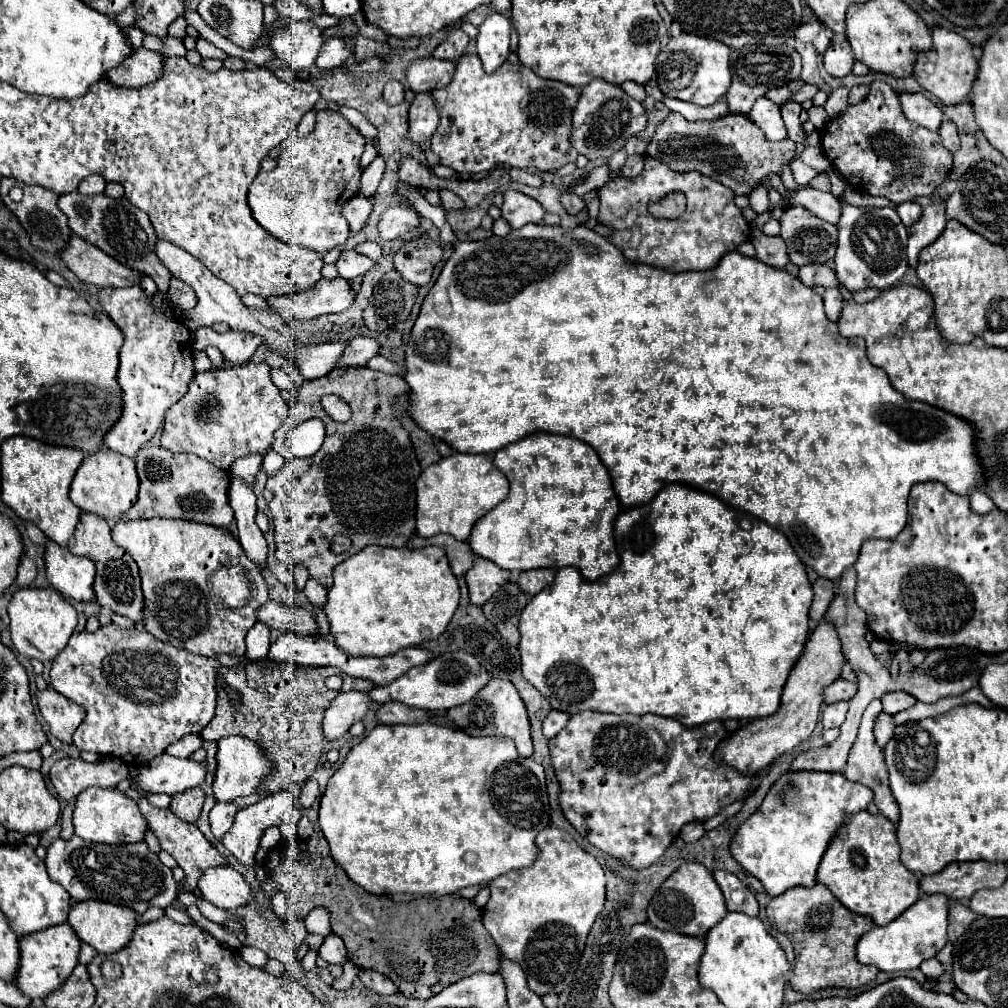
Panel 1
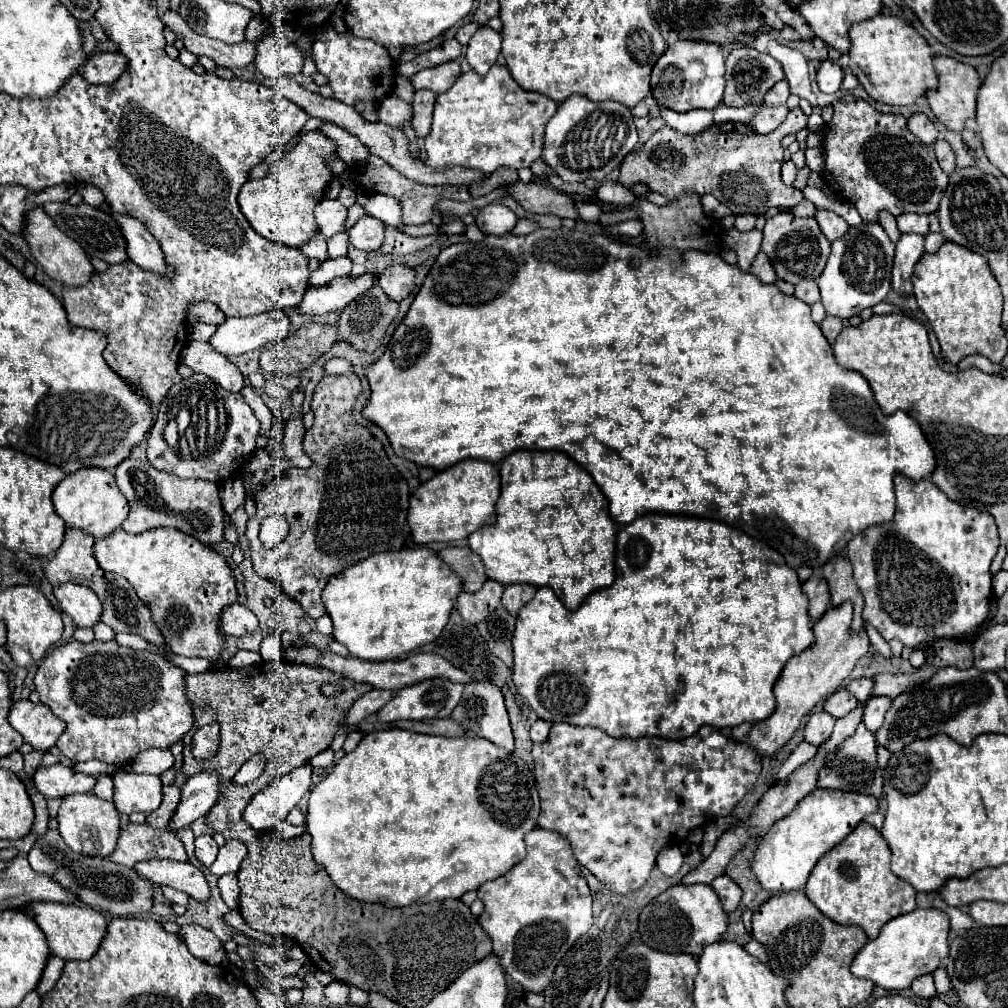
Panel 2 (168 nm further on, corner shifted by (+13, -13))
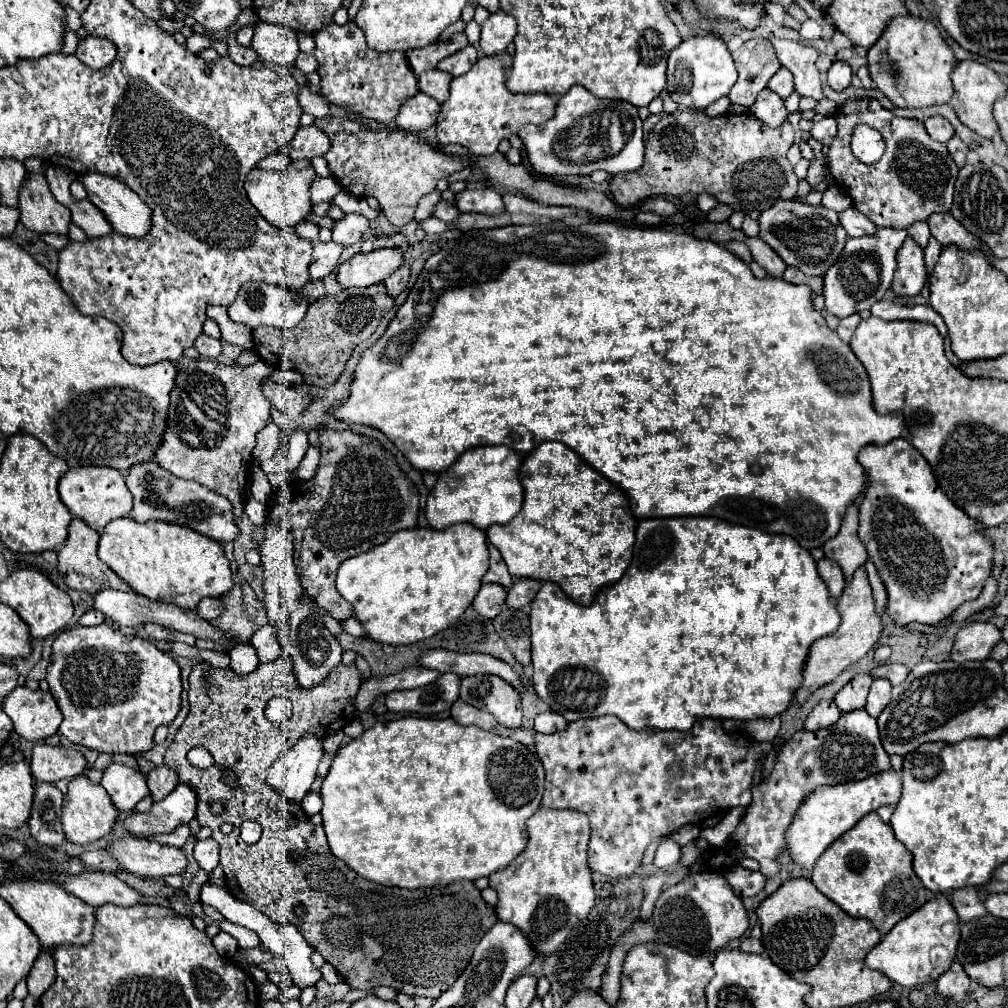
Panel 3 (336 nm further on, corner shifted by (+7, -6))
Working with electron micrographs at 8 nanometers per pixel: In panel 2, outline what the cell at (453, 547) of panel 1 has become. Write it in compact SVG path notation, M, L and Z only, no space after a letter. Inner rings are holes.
M446 546L438 550L438 556L462 578L462 592L476 592L486 580L482 560L474 552L468 552L466 546Z

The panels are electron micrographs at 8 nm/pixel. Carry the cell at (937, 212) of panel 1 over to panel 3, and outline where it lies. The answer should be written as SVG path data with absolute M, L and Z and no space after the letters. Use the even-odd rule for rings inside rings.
M908 237L898 249L896 261L898 261L898 267L894 271L892 291L898 297L918 295L928 279L928 273L924 267L924 249L912 237Z

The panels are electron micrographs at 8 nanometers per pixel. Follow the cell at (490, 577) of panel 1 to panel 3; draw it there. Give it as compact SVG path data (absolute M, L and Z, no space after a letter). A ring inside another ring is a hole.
M482 585L478 595L474 597L474 611L480 613L482 617L494 619L506 603L506 589L502 585Z

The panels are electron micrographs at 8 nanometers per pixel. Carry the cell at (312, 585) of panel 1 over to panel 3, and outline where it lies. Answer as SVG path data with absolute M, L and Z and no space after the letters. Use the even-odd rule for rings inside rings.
M348 619L348 621L344 621L342 627L344 627L346 633L350 633L350 635L354 635L354 637L368 637L366 629L364 629L364 627L360 625L360 621L356 621L356 619Z

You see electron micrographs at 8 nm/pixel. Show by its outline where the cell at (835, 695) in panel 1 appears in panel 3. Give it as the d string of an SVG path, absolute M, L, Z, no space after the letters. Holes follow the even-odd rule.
M858 673L850 683L846 683L840 693L836 695L836 705L840 711L852 711L860 709L866 705L866 697L872 685L872 675L870 673Z

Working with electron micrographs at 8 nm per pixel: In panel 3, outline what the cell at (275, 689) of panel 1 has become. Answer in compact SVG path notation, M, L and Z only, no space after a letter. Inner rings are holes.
M280 657L280 659L276 659L276 661L258 665L258 669L252 671L252 673L248 673L248 675L236 675L236 673L232 673L232 669L214 669L214 667L210 667L208 663L198 663L198 665L192 669L192 673L190 673L190 689L188 689L190 713L188 713L188 717L184 719L182 727L176 731L174 741L168 745L168 749L166 749L166 753L164 753L164 763L166 763L170 769L176 771L180 783L190 785L190 787L194 789L196 799L198 799L198 803L196 803L196 819L198 819L198 823L200 823L202 827L212 829L212 839L220 845L220 865L222 865L222 871L224 871L224 877L226 877L226 889L228 889L238 901L250 903L256 911L264 913L266 917L270 917L270 919L276 921L276 923L288 923L288 921L292 921L292 923L298 927L298 931L304 935L304 939L306 939L316 951L320 951L322 957L324 957L324 959L338 971L338 975L350 985L350 989L374 989L374 987L380 987L380 985L388 985L388 987L394 987L396 991L406 993L406 995L420 995L420 997L438 999L446 989L450 989L450 987L454 985L454 981L460 977L460 973L468 967L468 963L470 963L470 959L472 959L472 953L474 953L474 947L478 945L480 937L484 937L484 933L496 923L496 919L498 919L498 917L496 917L496 911L494 911L494 907L490 907L490 905L482 899L480 891L476 889L476 885L474 885L472 881L456 881L456 883L450 883L450 885L446 885L446 887L428 887L428 889L410 891L410 889L400 889L400 887L384 887L384 885L372 883L372 881L368 881L368 879L356 875L344 861L340 861L340 859L328 849L324 827L322 827L322 825L310 823L310 817L302 811L300 804L292 803L292 801L288 801L288 799L276 799L276 797L278 797L276 789L272 789L272 787L266 783L266 769L276 761L276 757L282 753L282 749L292 747L300 737L304 737L304 735L308 735L308 733L316 733L318 737L326 737L330 731L340 729L340 725L346 727L346 725L354 719L354 713L356 713L356 711L354 711L354 697L356 697L356 693L358 693L360 683L362 683L362 681L360 681L360 671L358 671L356 667L338 665L338 667L328 675L328 681L324 681L324 685L318 685L316 689L304 689L304 691L300 691L300 689L296 689L296 677L292 677L292 669L290 669L290 667L292 667L290 661L288 661L286 657ZM272 697L288 697L288 699L294 703L294 715L292 715L292 719L288 719L286 723L270 723L270 721L264 717L264 707L266 707L266 703L268 703ZM192 747L204 747L204 749L208 749L210 755L214 757L214 765L208 767L208 769L196 769L196 767L192 767L192 765L188 763L188 759L186 759L186 753L188 753ZM224 769L230 769L230 771L236 773L238 787L228 787L228 785L224 783L224 779L222 779L222 771L224 771ZM212 799L224 799L224 807L226 807L224 815L212 815L212 813L208 811L208 803L210 803ZM244 819L254 819L254 821L258 821L260 827L262 827L262 837L260 837L260 841L254 843L254 845L248 845L248 843L244 843L244 841L240 839L240 829L238 829L238 827L240 827L240 823L242 823ZM224 821L228 821L228 823L234 825L232 833L228 833L228 835L218 833L218 829L220 829L220 825L222 825ZM300 903L306 905L306 915L304 915L304 917L296 917L296 915L294 915L294 907L300 905Z

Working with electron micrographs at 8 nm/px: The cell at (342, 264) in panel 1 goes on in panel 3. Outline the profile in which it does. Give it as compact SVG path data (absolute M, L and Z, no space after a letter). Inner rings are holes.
M316 241L314 251L312 251L312 263L308 267L310 279L316 281L316 279L324 279L326 275L330 275L340 259L342 249L344 249L342 245L336 245L332 241L328 241L328 243Z

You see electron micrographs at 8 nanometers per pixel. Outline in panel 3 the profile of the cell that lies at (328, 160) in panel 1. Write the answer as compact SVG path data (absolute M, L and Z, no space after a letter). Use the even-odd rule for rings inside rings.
M308 159L292 161L284 171L264 171L252 169L246 177L246 193L250 203L260 211L260 215L276 227L290 229L304 221L304 217L312 211L310 201L310 183L314 179L314 169L310 167Z

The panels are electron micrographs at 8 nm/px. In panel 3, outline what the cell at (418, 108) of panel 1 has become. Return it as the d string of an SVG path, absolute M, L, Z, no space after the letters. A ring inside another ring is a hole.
M432 69L432 71L424 71L424 73L418 77L418 87L420 87L420 91L424 91L426 95L430 95L430 97L434 97L436 101L444 103L444 101L448 99L450 81L452 81L452 75L448 75L446 71Z

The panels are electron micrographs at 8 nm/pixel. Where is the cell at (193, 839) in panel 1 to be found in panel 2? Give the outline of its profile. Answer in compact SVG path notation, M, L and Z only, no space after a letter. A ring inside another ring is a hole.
M132 824L120 832L118 848L110 860L126 866L134 866L140 860L176 860L188 862L184 844L174 832L158 832L156 828L144 824Z

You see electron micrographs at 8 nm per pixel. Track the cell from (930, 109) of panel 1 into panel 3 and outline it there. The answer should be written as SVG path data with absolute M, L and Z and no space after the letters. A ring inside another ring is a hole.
M930 117L930 119L924 121L924 125L926 125L928 135L930 135L934 141L948 143L948 141L954 137L954 129L952 129L950 121L944 119L944 117Z

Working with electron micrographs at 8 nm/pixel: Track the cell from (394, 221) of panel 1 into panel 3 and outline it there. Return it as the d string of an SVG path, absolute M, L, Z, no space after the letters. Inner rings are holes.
M358 213L352 215L344 215L342 219L336 221L334 229L332 229L332 241L338 245L354 245L360 241L360 237L366 233L366 229L370 227L370 221Z

